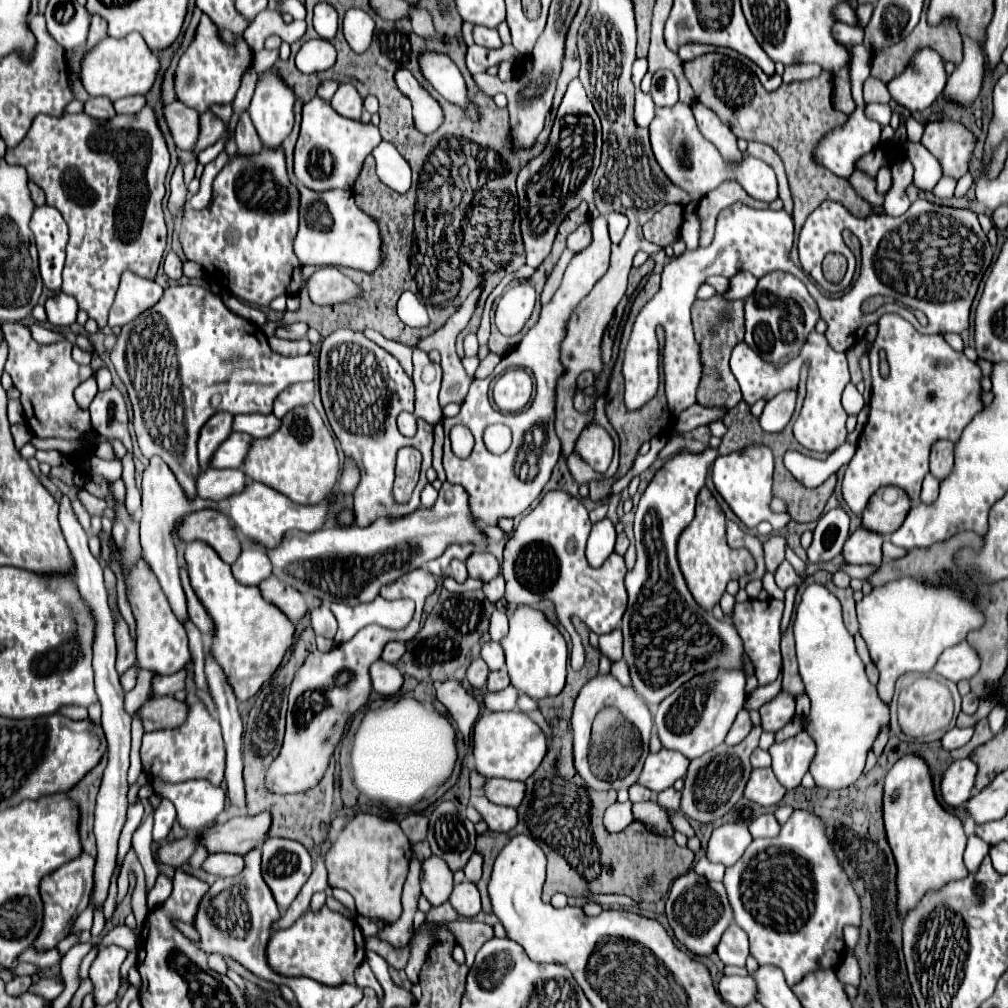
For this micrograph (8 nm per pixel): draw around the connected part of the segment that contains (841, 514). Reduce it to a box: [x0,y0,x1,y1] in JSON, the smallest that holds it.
[808,508,848,564]

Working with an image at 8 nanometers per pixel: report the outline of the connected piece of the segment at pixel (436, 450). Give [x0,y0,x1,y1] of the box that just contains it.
[432,419,446,482]

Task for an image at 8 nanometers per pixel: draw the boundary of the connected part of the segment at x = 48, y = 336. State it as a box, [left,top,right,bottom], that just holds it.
[29,324,65,345]

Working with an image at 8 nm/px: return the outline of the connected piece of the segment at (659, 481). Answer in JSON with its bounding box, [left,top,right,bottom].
[622,448,744,710]

